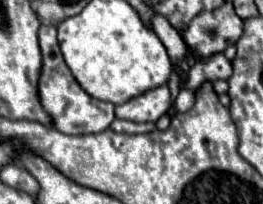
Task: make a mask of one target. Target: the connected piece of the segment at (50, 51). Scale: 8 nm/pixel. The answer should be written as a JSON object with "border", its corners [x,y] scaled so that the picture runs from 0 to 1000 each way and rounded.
{"border":[[[160,118],[152,157],[144,157],[144,196],[152,196],[152,245],[160,245],[144,471],[152,471],[160,529],[198,578],[198,618],[236,657],[357,657],[357,647],[403,637],[418,618],[418,598],[433,588],[433,510],[335,471],[312,441],[312,422],[289,402],[289,382],[274,373],[266,333],[251,324],[251,304],[236,284],[228,216],[213,196],[213,127]]]}

